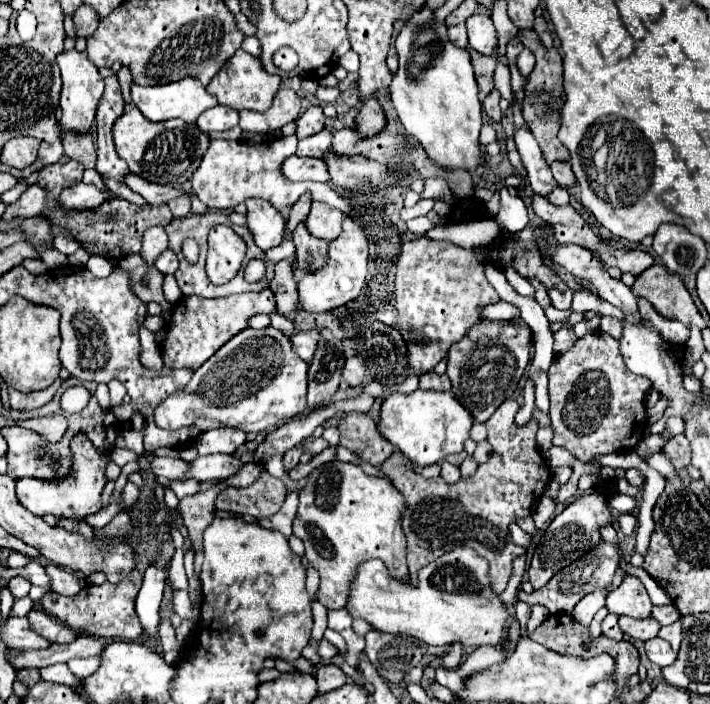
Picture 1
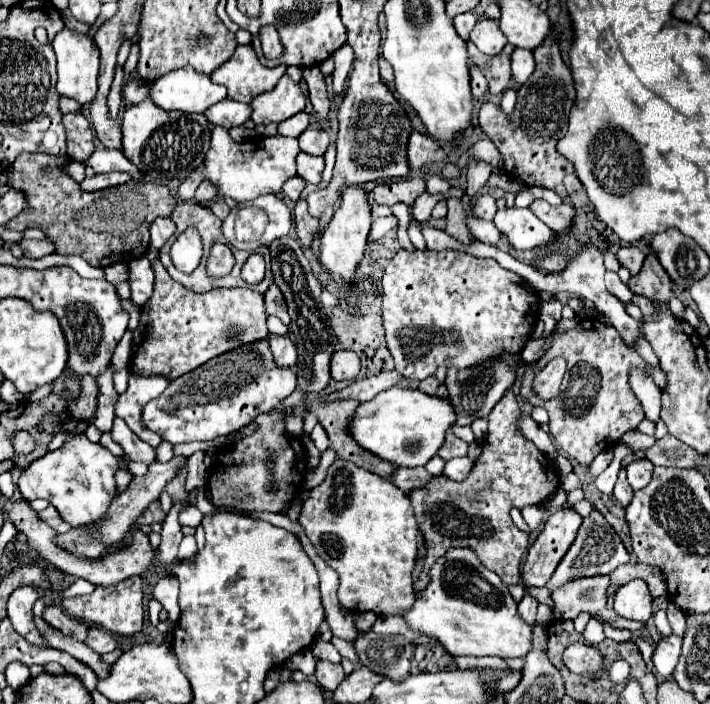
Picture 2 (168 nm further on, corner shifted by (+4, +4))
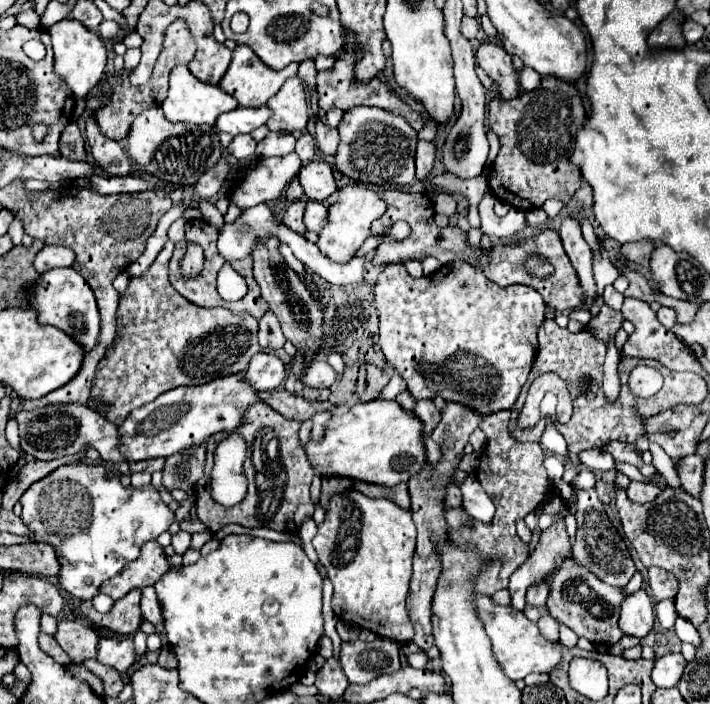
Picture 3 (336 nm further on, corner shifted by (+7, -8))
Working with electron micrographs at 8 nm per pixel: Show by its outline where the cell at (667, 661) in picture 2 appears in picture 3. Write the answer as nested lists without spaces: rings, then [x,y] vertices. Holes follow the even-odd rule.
[[[665,654],[657,658],[655,668],[653,668],[653,682],[657,688],[673,688],[677,686],[683,670],[687,666],[687,660],[683,654]]]

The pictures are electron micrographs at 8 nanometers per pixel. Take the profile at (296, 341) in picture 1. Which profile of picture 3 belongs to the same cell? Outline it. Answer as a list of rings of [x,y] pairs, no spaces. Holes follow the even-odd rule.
[[[259,352],[251,358],[245,372],[245,382],[255,390],[275,390],[285,380],[285,364],[267,352]]]

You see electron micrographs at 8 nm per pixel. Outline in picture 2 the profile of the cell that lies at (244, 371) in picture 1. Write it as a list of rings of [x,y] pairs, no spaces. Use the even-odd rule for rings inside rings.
[[[264,338],[224,352],[186,376],[172,380],[156,400],[146,404],[142,410],[142,422],[170,444],[214,440],[248,426],[260,414],[276,410],[280,400],[290,396],[294,390],[294,370],[276,364],[270,340]]]

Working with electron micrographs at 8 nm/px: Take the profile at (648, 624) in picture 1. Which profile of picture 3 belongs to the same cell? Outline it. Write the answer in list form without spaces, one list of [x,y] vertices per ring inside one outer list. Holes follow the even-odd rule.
[[[567,556],[561,566],[551,576],[551,594],[547,598],[547,610],[549,614],[571,628],[577,636],[587,638],[593,644],[617,644],[623,636],[619,630],[619,612],[621,604],[627,598],[627,594],[621,588],[613,588],[605,582],[601,582],[591,570],[577,564],[571,556]]]

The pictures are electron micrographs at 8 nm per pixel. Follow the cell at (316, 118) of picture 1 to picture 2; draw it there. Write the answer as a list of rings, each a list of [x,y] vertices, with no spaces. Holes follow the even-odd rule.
[[[298,112],[290,120],[284,120],[282,124],[278,124],[278,134],[298,138],[308,128],[308,124],[310,124],[310,116],[306,112]]]

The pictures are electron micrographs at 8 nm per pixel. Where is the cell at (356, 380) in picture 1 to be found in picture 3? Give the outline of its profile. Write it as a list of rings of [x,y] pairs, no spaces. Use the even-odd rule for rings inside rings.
[[[315,358],[301,374],[301,382],[311,388],[331,388],[337,380],[335,370],[327,364],[327,360]]]

